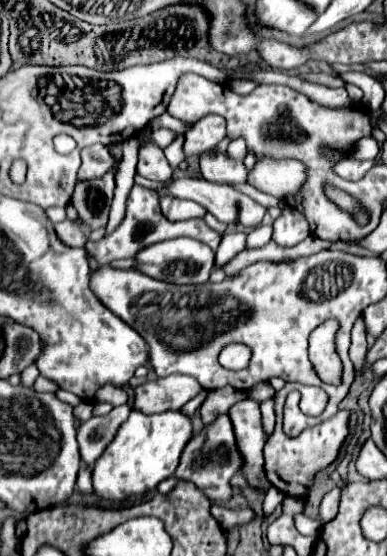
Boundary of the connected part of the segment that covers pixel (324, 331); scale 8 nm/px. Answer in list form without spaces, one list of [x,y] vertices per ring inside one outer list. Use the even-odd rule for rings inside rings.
[[[328,319],[311,334],[309,360],[323,382],[338,385],[341,382],[343,365],[335,351],[335,343],[332,339],[335,327],[337,331],[339,327],[337,320]]]

